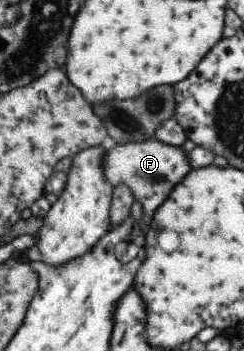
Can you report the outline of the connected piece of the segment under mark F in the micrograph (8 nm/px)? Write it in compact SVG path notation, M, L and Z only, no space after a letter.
M153 138L116 145L103 153L101 162L104 177L111 187L123 183L131 189L135 201L141 205L141 221L144 223L150 221L156 208L166 199L168 191L192 170L187 154L180 147L165 145Z

